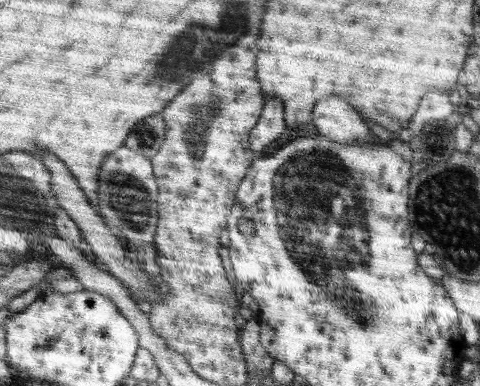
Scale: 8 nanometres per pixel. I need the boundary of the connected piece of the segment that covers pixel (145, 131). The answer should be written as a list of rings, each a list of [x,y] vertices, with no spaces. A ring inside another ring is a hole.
[[[158,112],[148,117],[148,121],[142,121],[142,125],[134,129],[134,133],[130,133],[130,141],[126,141],[126,146],[146,157],[154,157],[165,141],[167,129],[164,113]]]

